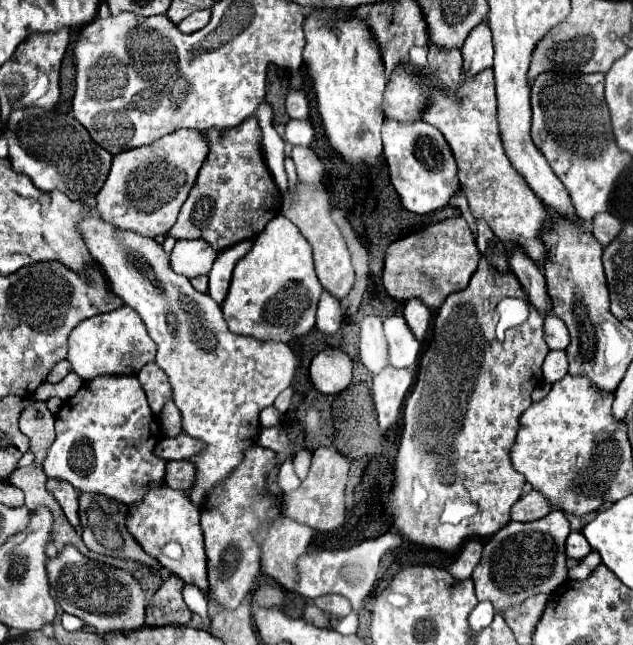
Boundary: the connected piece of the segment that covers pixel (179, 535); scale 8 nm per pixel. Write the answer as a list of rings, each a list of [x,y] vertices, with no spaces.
[[[154,486],[144,496],[138,508],[130,508],[128,530],[138,540],[138,544],[154,556],[164,568],[180,576],[186,584],[198,586],[204,596],[208,596],[208,570],[206,570],[206,552],[200,528],[200,508],[184,494],[182,490],[172,490],[168,486]]]

